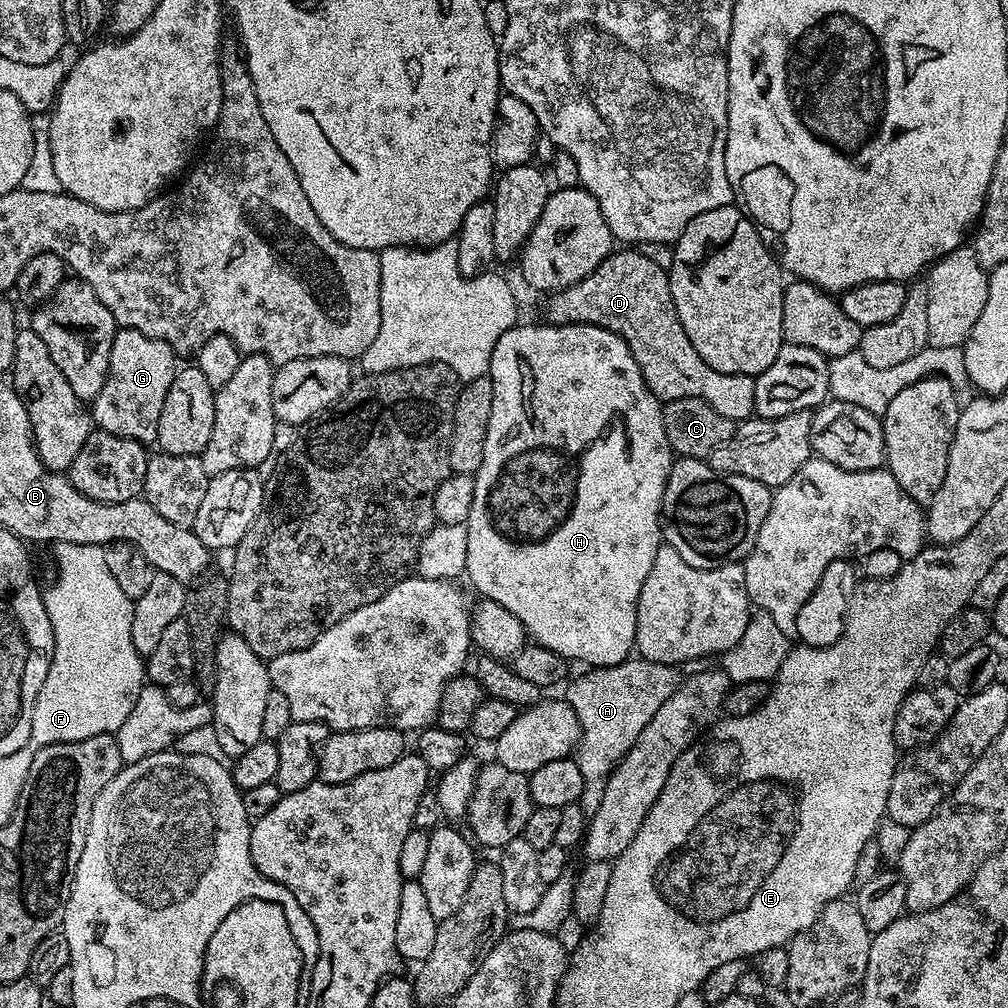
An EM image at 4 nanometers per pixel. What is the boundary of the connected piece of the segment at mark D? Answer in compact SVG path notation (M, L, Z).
M624 246L621 249L621 252L609 252L608 257L590 275L574 282L574 286L551 293L547 297L548 305L544 308L543 319L550 324L597 324L599 328L605 328L621 336L626 346L630 346L630 354L634 354L634 362L638 362L638 370L642 370L646 386L661 402L696 396L714 406L714 410L718 410L722 418L730 418L734 422L753 419L756 411L755 379L742 374L722 374L706 366L698 350L694 350L694 342L690 342L690 338L686 338L686 330L682 330L682 322L674 310L666 269L658 266L635 247Z

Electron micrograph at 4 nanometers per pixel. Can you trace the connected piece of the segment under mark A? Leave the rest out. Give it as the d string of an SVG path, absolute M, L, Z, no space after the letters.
M629 658L609 668L592 668L580 676L568 688L568 705L578 714L580 741L574 749L578 770L582 770L584 789L578 803L591 818L602 802L602 790L608 775L616 769L617 763L634 746L638 734L658 714L658 706L674 694L678 683L677 669L670 664Z

